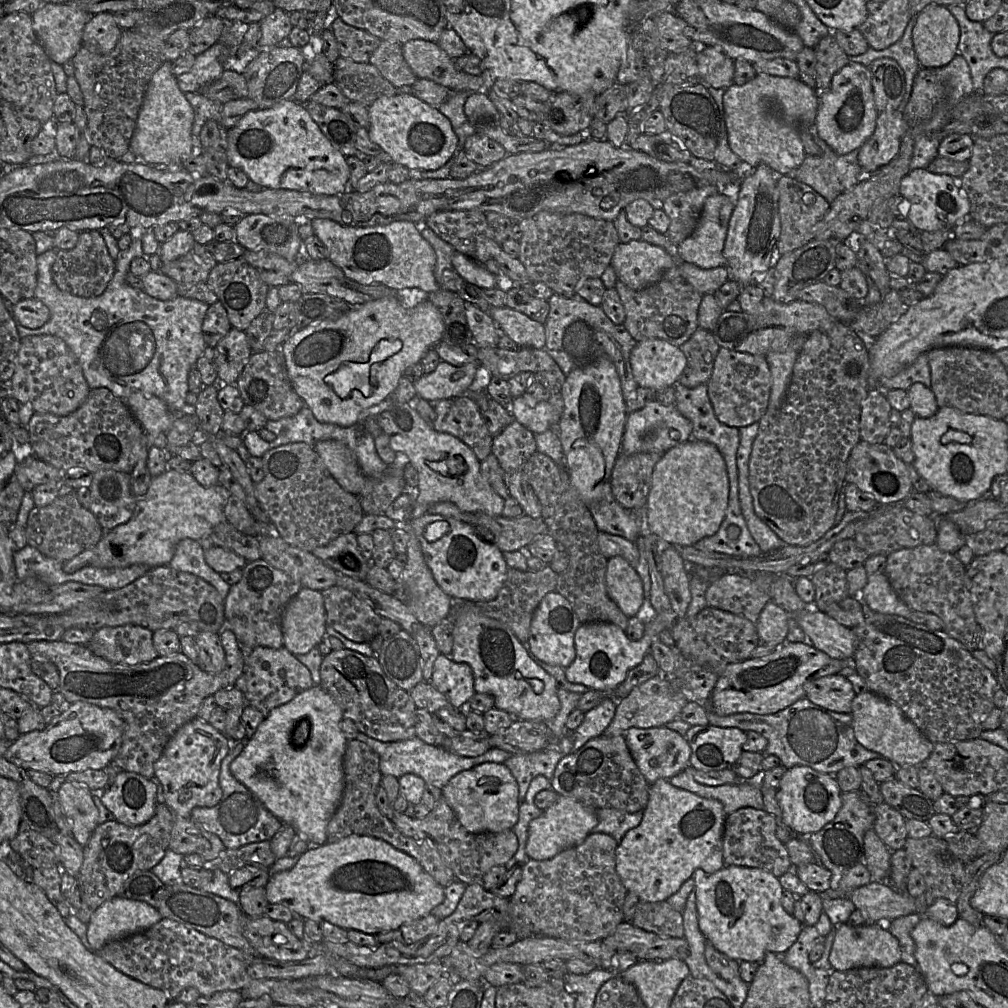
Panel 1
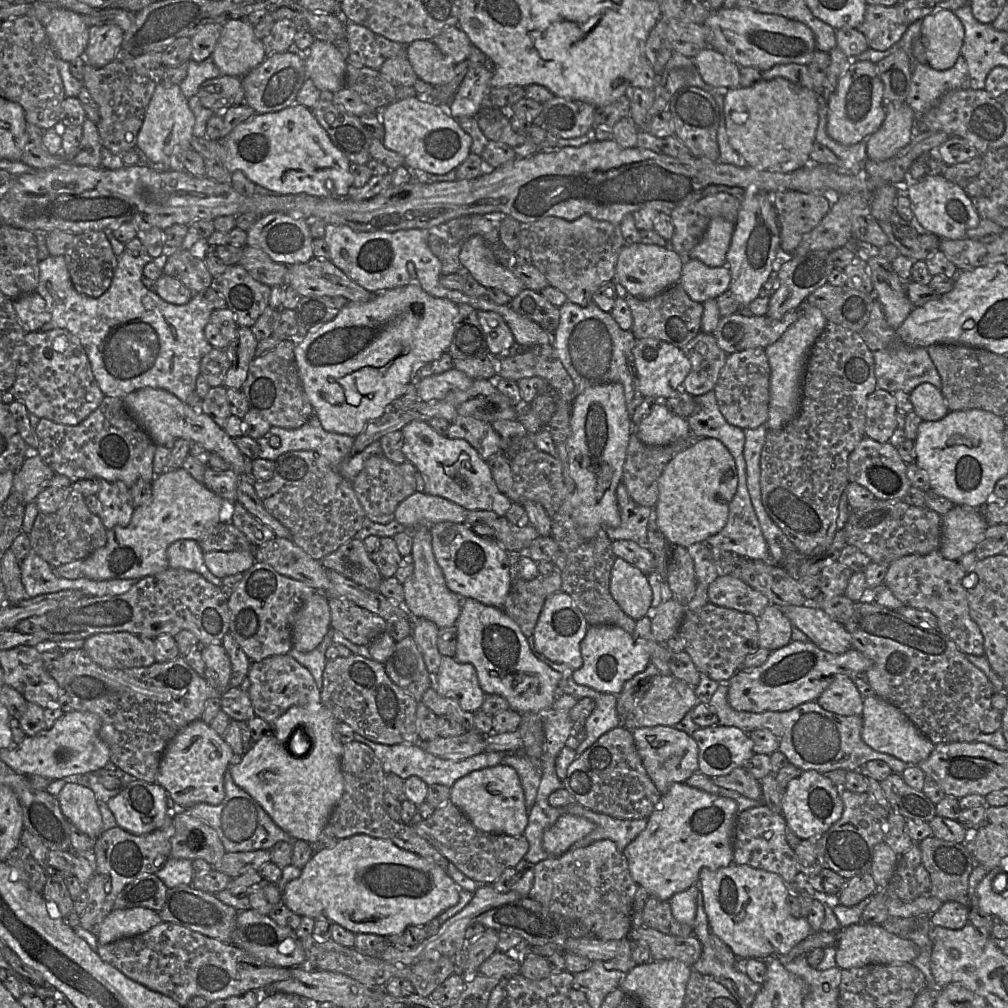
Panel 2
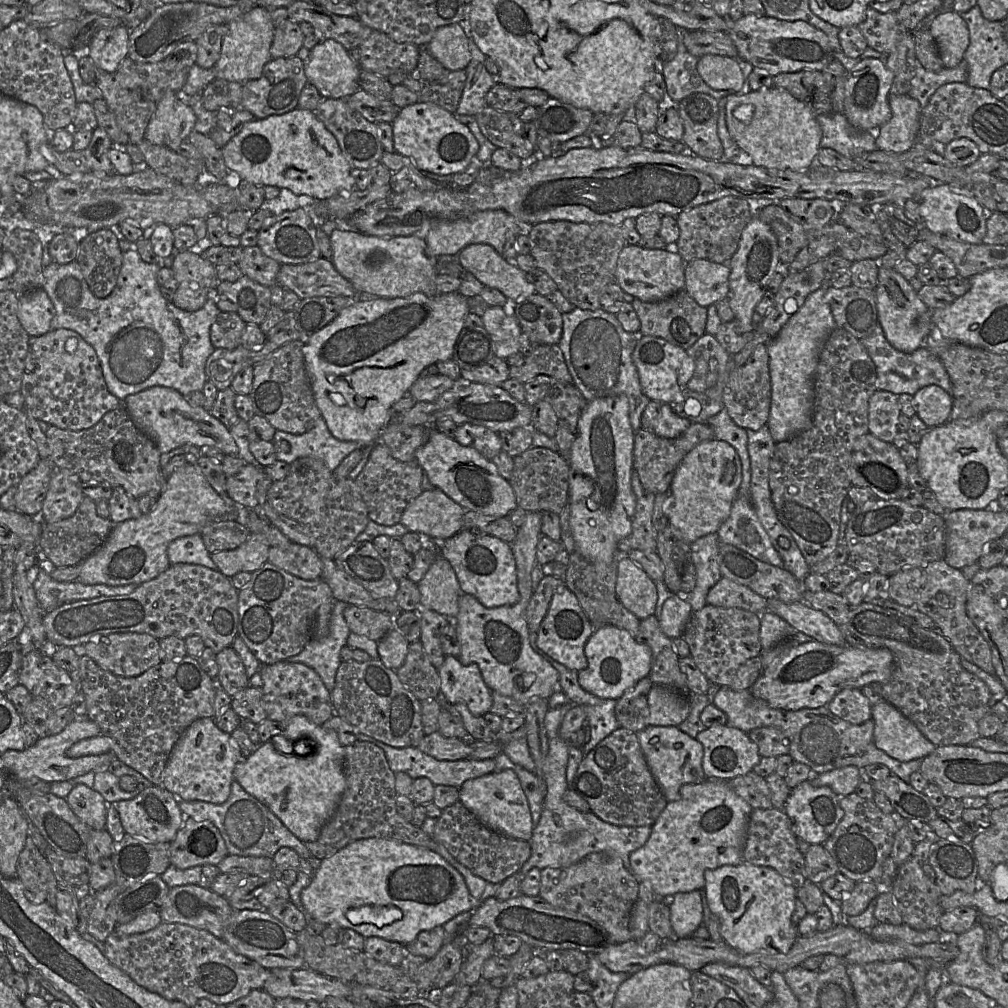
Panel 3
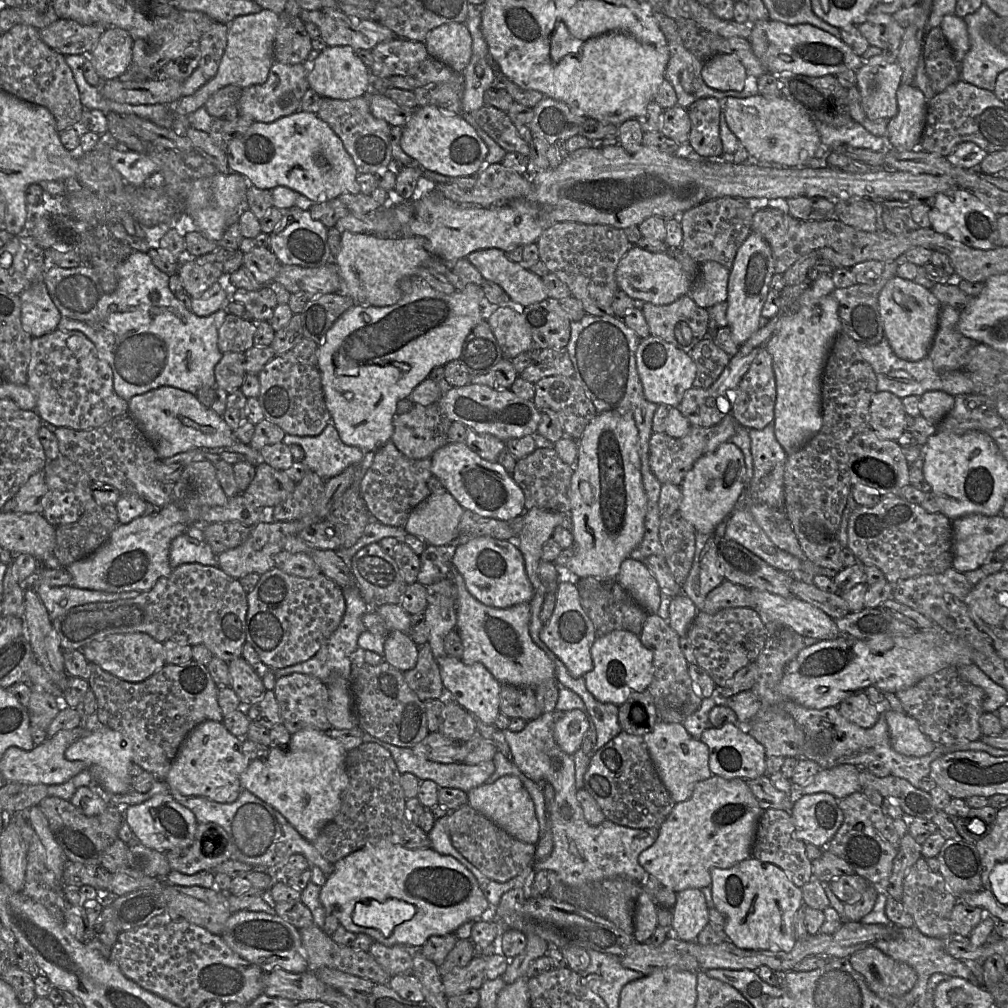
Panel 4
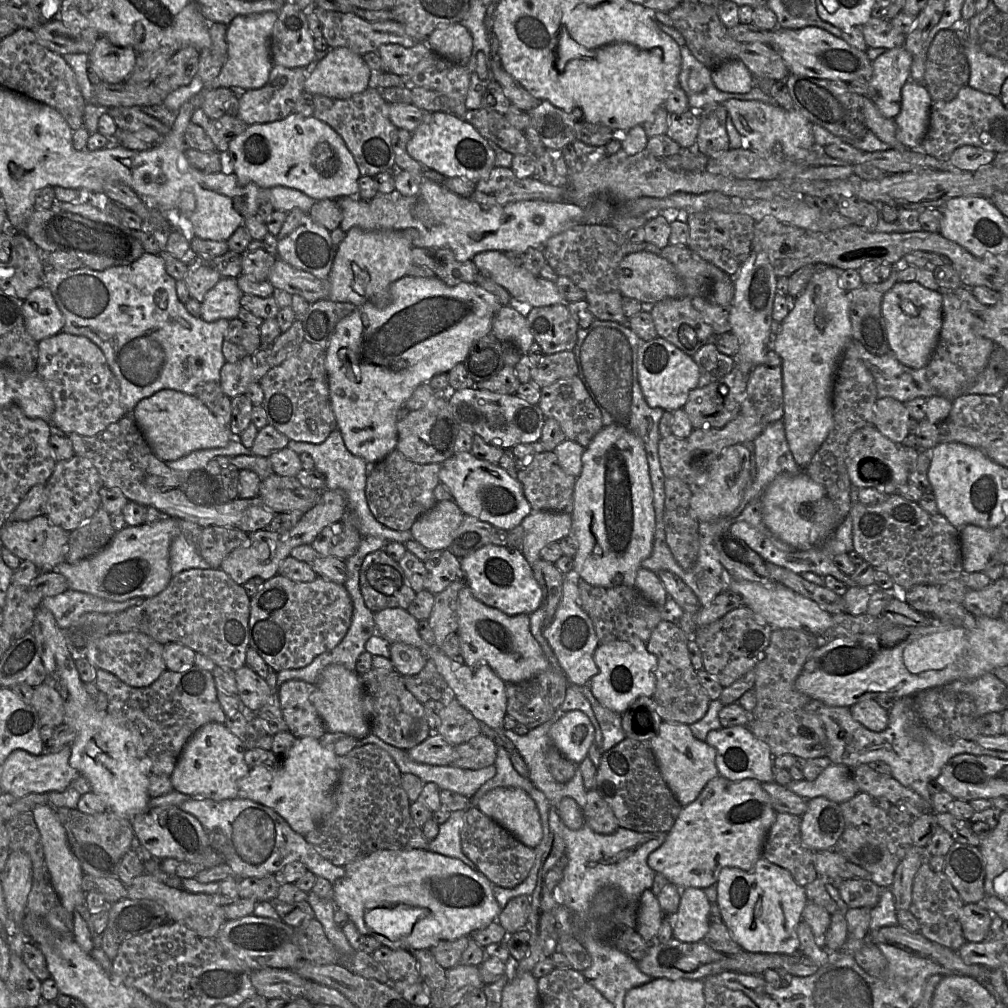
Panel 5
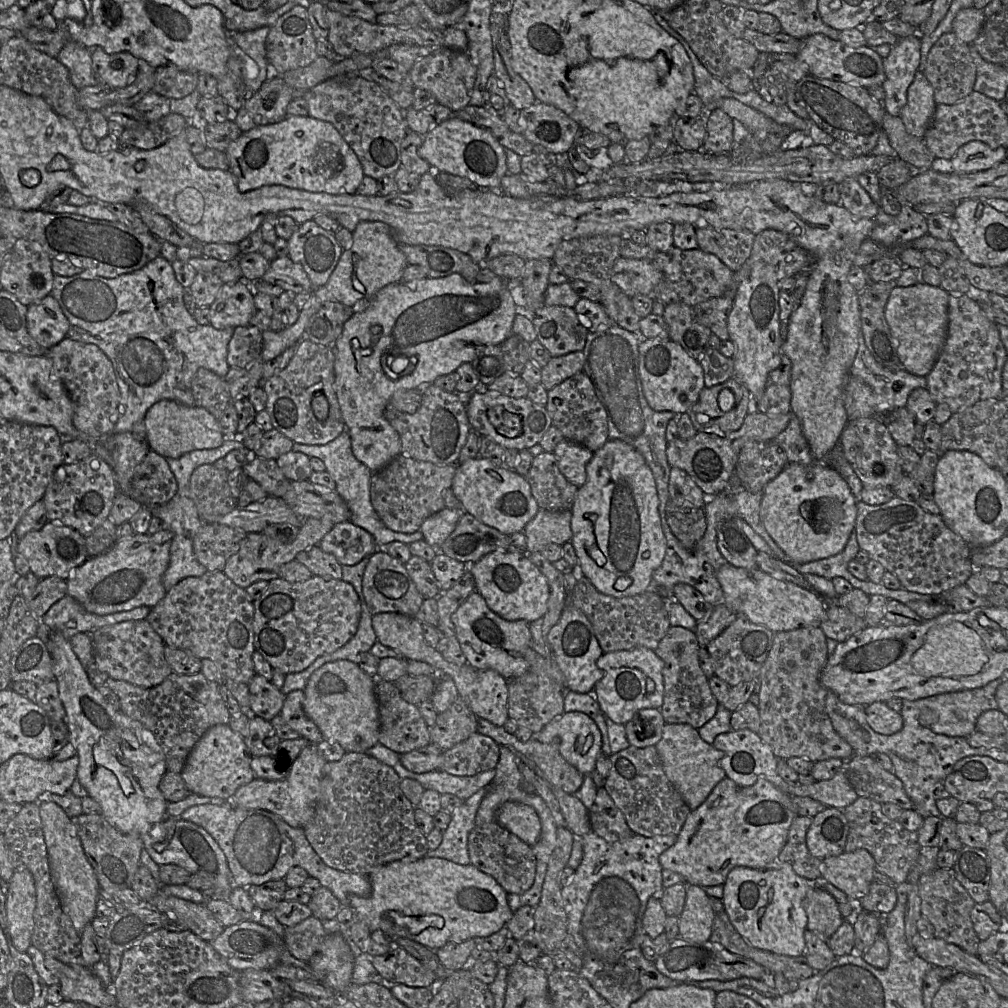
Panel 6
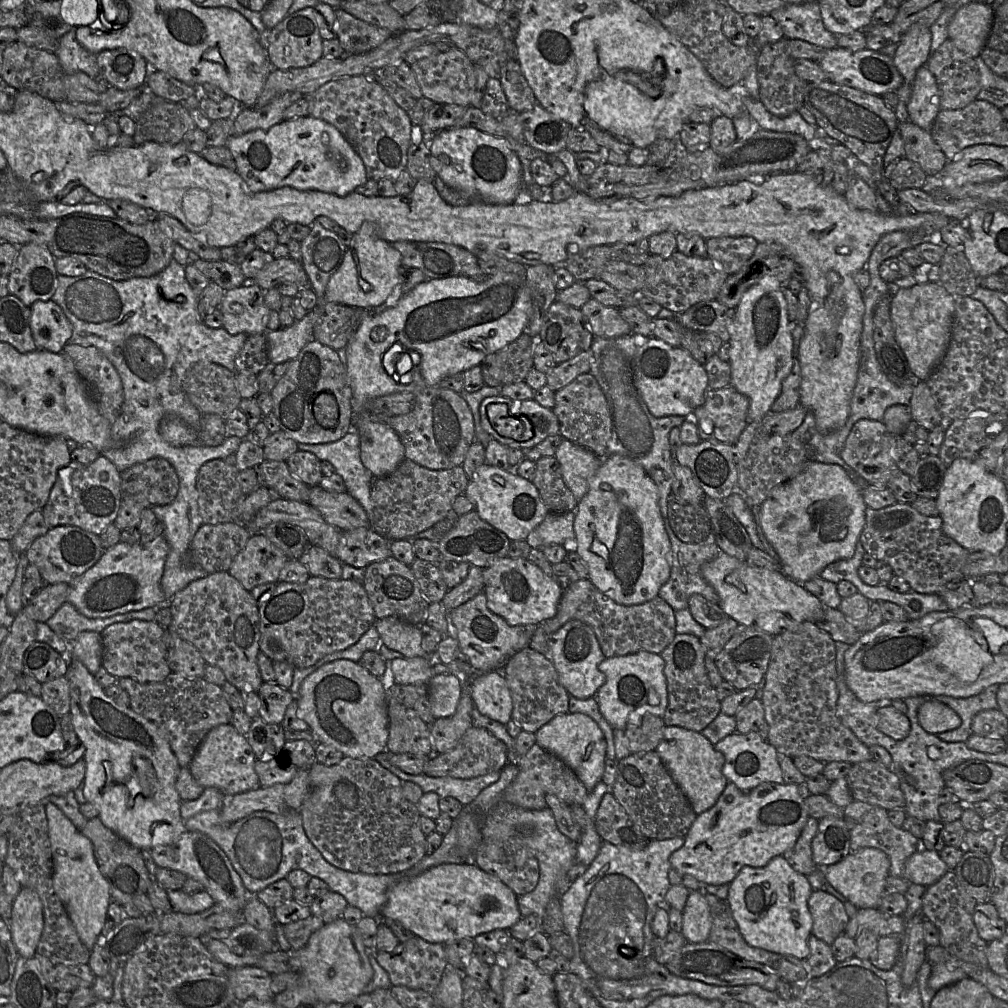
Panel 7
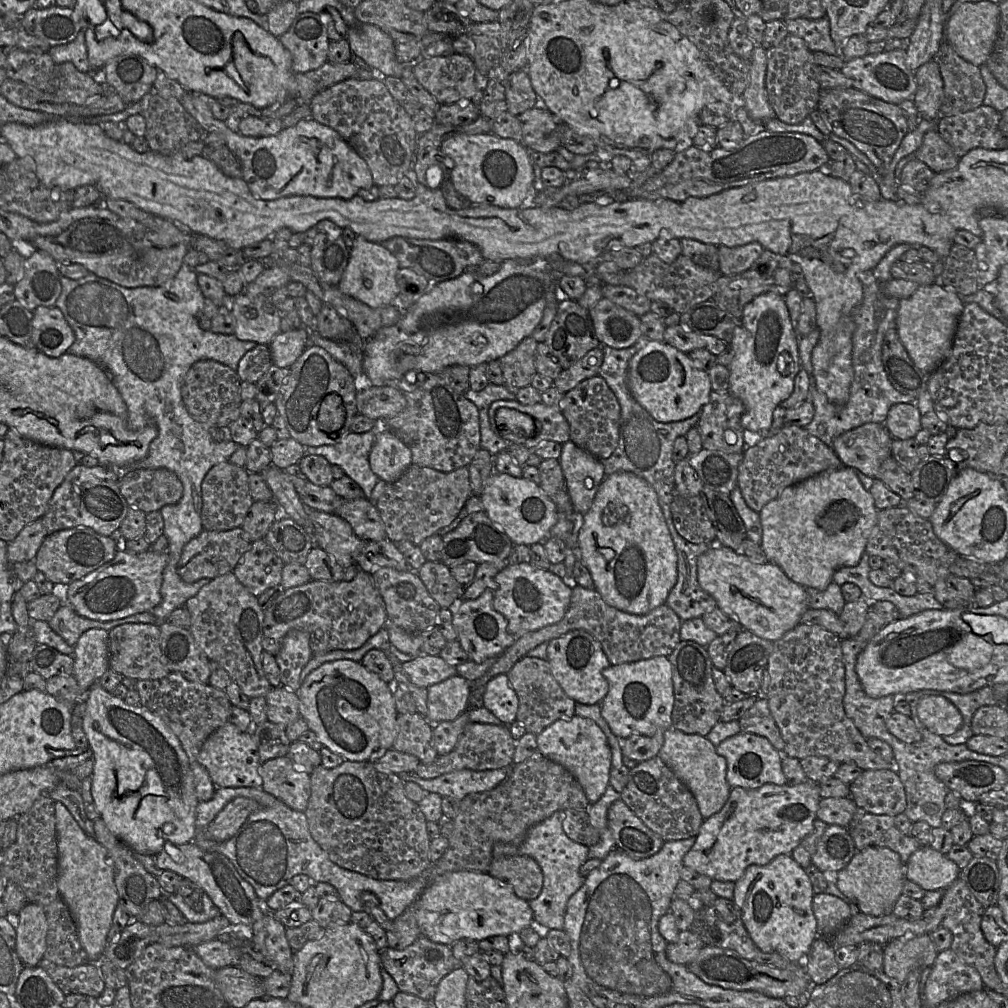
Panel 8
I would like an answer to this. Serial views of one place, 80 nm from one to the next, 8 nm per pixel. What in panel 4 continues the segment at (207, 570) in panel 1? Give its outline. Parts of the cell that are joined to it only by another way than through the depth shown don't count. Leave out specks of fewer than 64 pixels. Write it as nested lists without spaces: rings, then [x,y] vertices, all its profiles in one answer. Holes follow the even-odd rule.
[[[192,525],[170,545],[169,564],[172,570],[183,564],[217,567],[217,556],[206,544],[202,526]]]

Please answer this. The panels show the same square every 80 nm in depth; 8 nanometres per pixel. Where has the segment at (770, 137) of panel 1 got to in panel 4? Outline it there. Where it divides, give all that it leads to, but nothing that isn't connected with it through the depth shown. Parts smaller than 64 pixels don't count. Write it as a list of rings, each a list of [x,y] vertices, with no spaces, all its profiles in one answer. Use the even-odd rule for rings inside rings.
[[[761,94],[747,98],[727,97],[725,106],[729,129],[757,162],[803,168],[813,158],[822,158],[831,151],[827,147],[819,150],[821,141],[813,119],[785,97],[765,97]]]

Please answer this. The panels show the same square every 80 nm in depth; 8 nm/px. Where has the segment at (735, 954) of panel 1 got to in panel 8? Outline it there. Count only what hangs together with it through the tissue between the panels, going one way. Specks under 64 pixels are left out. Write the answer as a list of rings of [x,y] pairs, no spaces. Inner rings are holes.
[[[781,854],[765,866],[750,865],[735,882],[733,902],[741,913],[747,932],[761,951],[801,964],[818,937],[812,909],[814,895],[805,870],[790,854]]]

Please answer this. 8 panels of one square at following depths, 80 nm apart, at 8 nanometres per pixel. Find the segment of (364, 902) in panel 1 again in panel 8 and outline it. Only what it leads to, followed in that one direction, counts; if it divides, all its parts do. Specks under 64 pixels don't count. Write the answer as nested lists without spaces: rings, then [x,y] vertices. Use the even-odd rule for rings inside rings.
[[[457,871],[457,872],[449,872],[437,877],[430,886],[428,886],[420,897],[415,901],[415,917],[420,928],[421,934],[431,940],[432,942],[436,942],[439,944],[445,944],[447,946],[453,945],[455,942],[462,939],[472,939],[475,941],[480,941],[486,938],[494,937],[494,936],[507,936],[511,939],[516,940],[516,934],[519,934],[523,929],[534,925],[536,928],[539,928],[533,921],[533,911],[531,910],[528,901],[523,900],[518,897],[511,887],[504,884],[502,881],[497,878],[489,875],[488,873],[479,873],[474,871]]]

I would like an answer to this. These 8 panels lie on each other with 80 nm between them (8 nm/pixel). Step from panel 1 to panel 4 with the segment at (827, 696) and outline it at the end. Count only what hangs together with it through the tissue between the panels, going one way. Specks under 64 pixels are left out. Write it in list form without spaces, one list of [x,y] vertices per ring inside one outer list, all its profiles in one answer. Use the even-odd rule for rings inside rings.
[[[865,692],[846,698],[837,709],[845,719],[862,728],[873,727],[880,717],[876,705],[869,700]]]

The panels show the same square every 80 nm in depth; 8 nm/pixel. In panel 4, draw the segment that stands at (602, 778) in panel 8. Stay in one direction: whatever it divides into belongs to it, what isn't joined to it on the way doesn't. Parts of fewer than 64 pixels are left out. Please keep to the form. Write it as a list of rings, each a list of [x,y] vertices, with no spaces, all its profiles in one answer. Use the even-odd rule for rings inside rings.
[[[574,709],[565,712],[555,723],[553,736],[561,750],[573,756],[581,749],[583,737],[588,730],[589,724],[585,713]]]

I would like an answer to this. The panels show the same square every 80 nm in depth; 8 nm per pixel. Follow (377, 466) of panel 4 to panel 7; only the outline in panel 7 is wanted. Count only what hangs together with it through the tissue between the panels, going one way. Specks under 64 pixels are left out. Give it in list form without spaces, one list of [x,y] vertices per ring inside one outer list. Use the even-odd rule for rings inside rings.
[[[406,458],[392,473],[374,479],[371,490],[373,504],[371,528],[389,541],[415,539],[417,534],[431,529],[436,523],[454,513],[453,502],[457,496],[464,495],[469,481],[462,466],[432,470]]]

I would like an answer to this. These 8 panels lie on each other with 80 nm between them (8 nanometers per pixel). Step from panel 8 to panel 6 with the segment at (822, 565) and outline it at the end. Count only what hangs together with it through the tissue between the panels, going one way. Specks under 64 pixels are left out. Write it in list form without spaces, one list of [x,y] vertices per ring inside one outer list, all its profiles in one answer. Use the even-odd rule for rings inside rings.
[[[820,462],[803,465],[788,463],[762,492],[760,520],[770,537],[794,564],[803,564],[840,553],[854,530],[856,500],[847,482],[832,467]]]

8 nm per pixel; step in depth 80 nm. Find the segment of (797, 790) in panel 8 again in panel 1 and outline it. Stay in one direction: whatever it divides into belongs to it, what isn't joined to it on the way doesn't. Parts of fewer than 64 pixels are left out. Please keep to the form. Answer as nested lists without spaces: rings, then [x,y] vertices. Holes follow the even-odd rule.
[[[667,779],[650,784],[649,801],[641,823],[629,830],[616,848],[616,872],[628,892],[635,893],[640,901],[659,902],[676,893],[682,884],[693,876],[696,869],[715,873],[725,867],[722,833],[726,818],[724,807],[718,800],[700,797],[679,789]]]

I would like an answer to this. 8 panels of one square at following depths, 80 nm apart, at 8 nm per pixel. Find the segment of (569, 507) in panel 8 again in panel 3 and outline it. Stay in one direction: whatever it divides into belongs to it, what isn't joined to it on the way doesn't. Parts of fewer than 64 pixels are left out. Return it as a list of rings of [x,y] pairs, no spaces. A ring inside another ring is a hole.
[[[531,447],[514,458],[509,483],[517,505],[526,512],[551,512],[560,514],[569,503],[568,461],[557,451],[544,447]]]

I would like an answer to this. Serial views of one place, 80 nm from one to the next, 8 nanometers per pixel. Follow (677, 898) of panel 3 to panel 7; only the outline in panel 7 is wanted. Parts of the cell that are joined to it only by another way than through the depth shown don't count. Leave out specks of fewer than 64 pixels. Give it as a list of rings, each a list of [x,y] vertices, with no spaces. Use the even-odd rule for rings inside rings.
[[[704,890],[690,891],[682,912],[682,935],[690,943],[708,941],[712,918],[710,906],[704,897]]]

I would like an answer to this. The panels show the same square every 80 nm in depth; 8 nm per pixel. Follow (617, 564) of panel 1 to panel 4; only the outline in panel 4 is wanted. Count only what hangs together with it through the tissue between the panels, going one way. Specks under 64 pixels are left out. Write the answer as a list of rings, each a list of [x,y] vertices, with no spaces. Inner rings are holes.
[[[625,559],[617,575],[621,587],[649,614],[656,614],[661,603],[661,588],[642,561]]]

